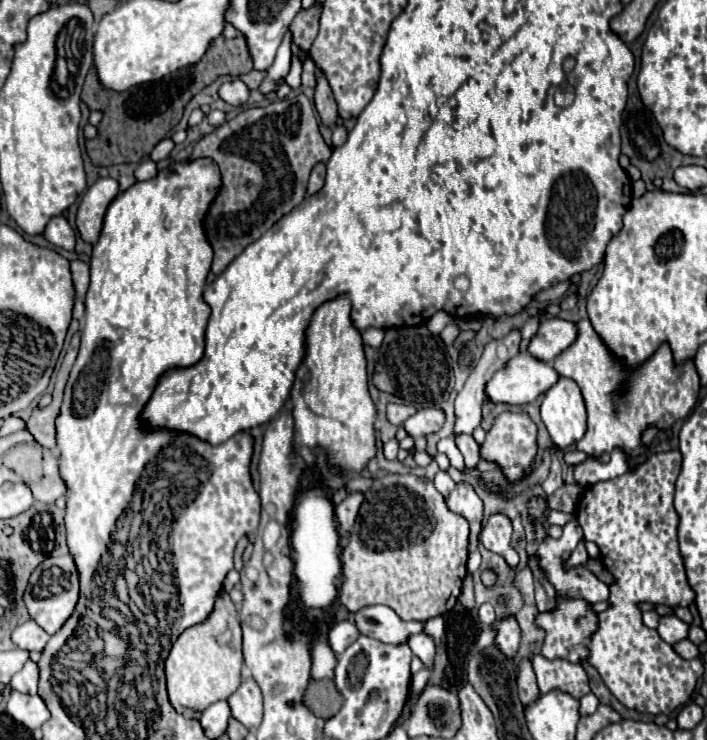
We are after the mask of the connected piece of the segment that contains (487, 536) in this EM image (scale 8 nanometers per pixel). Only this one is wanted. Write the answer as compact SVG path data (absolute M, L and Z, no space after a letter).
M494 514L482 530L484 546L506 546L512 542L512 522L504 514Z

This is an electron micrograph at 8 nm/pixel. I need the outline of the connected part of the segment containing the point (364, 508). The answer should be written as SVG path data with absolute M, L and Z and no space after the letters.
M386 474L376 478L364 494L360 514L350 532L350 542L342 550L342 586L338 600L350 612L384 604L390 606L402 620L426 622L454 608L466 576L466 558L468 522L446 508L444 496L434 488L434 484L414 474Z

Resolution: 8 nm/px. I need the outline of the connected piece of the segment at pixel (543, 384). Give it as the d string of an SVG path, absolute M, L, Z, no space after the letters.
M522 352L492 376L486 384L486 394L492 402L522 406L550 390L558 378L560 374L548 362L538 360L530 352Z

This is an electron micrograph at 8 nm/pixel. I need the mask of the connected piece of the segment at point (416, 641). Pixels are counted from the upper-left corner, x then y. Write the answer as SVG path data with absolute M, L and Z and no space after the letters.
M420 634L420 636L412 636L410 640L410 650L414 656L418 656L424 664L424 668L432 670L434 668L434 654L436 654L436 640L430 634Z

